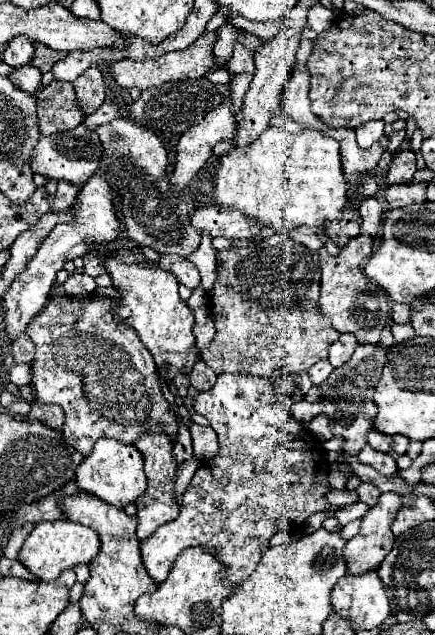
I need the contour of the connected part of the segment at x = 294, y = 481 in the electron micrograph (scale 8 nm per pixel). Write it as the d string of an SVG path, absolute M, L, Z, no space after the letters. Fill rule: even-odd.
M221 374L207 392L199 392L193 404L195 412L205 416L211 428L219 434L219 454L201 464L183 494L179 518L155 530L155 534L141 542L141 558L145 570L157 584L163 584L177 556L185 548L199 546L221 562L225 572L223 580L233 586L249 578L259 564L259 558L269 548L269 540L291 526L301 526L315 512L335 512L337 506L325 502L325 494L331 492L327 482L327 468L321 466L323 452L319 450L313 434L287 414L283 402L275 398L271 382L263 376L247 374Z

